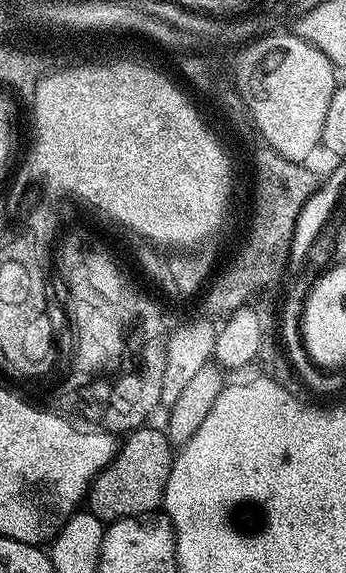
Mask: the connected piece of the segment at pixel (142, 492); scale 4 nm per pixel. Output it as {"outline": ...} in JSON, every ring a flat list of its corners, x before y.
{"outline":[[143,426,123,437,116,456,92,477,88,486,86,508,99,520,111,522,122,516,147,516,163,505,166,482,174,459,174,446,159,427]]}

